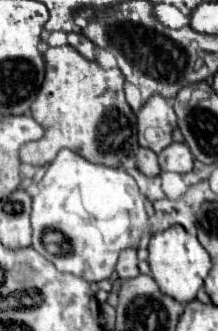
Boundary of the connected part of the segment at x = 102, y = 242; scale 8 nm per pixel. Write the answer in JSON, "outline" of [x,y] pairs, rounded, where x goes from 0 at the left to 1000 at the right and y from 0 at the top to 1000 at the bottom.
{"outline":[[[289,450],[216,498],[197,541],[170,553],[170,589],[151,595],[151,752],[225,782],[271,819],[381,837],[399,849],[500,843],[528,819],[546,764],[583,746],[628,746],[647,704],[674,686],[674,644],[656,625],[656,589],[628,553],[573,511],[509,511],[390,486],[372,468]]]}

